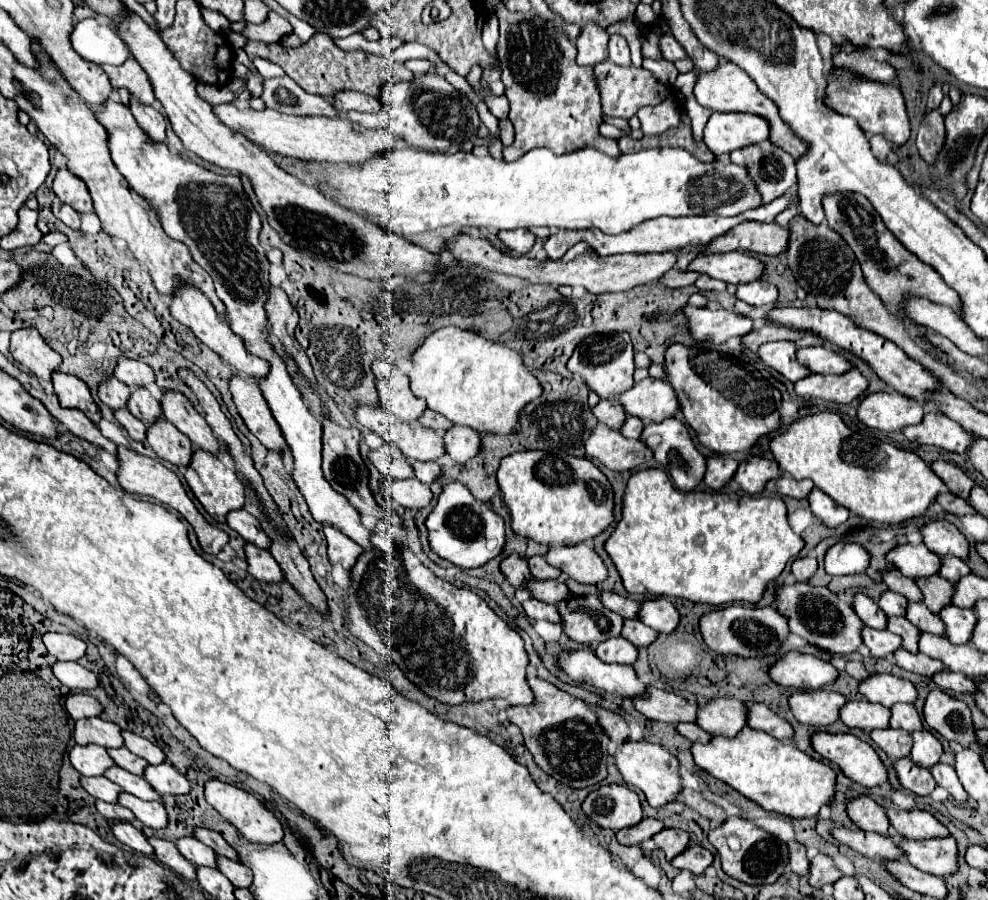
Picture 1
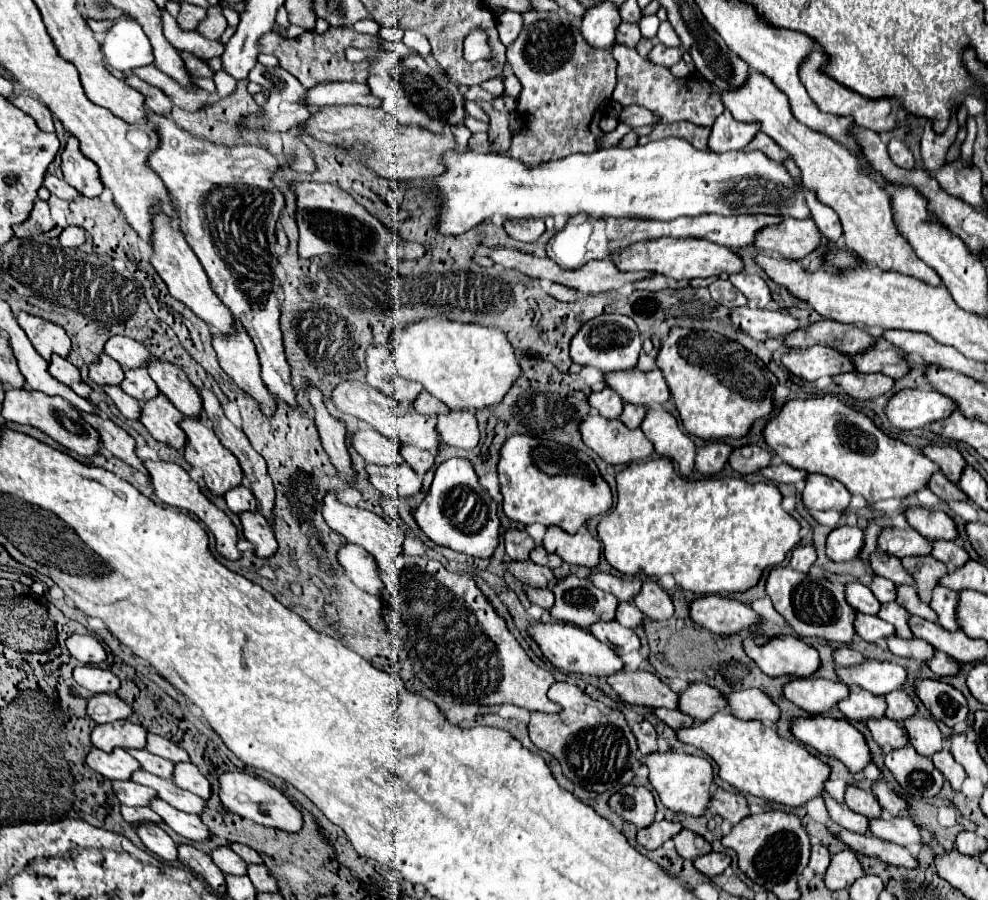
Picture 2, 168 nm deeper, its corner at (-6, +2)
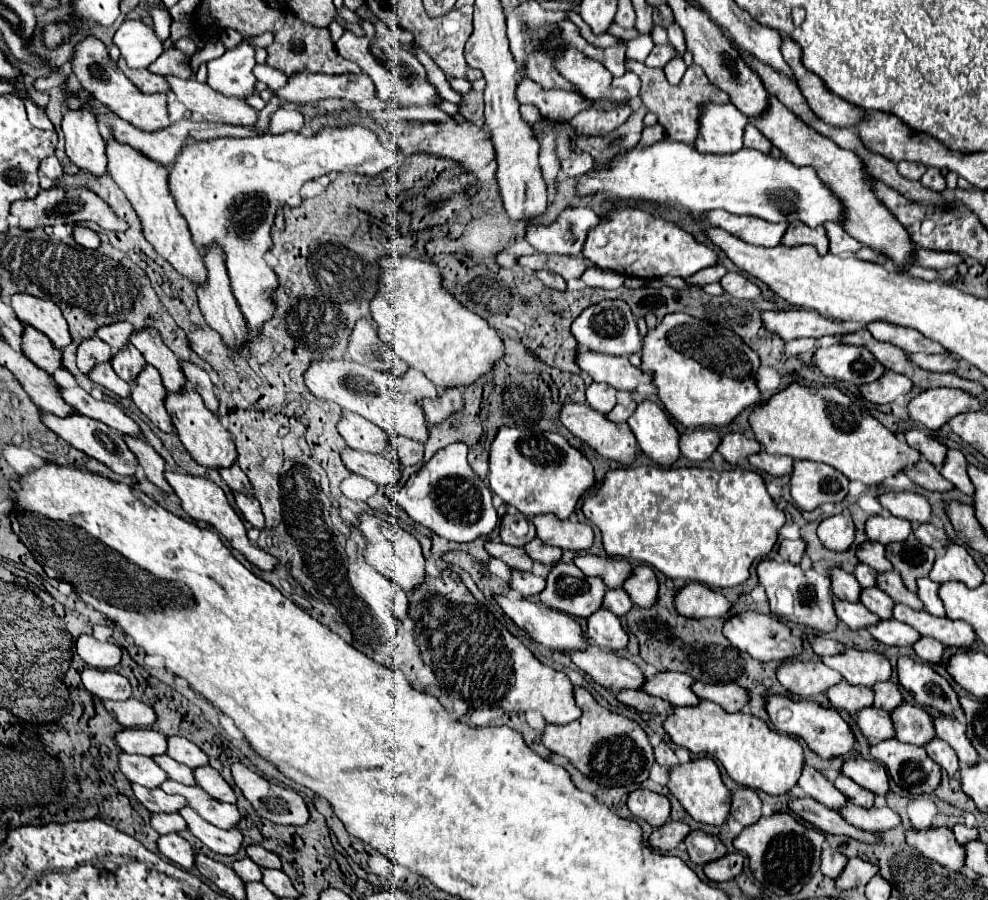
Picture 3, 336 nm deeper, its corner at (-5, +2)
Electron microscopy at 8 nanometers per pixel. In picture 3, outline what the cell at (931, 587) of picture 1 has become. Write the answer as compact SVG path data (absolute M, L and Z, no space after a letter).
M910 538L906 542L888 544L886 546L886 558L900 572L906 588L916 594L916 590L918 590L916 580L922 576L928 576L928 572L934 566L936 552L930 550L928 546L920 544L916 538Z

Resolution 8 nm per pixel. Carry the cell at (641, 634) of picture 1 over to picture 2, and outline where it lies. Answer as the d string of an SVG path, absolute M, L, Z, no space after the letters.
M619 602L619 608L617 608L617 616L615 620L627 628L635 628L641 620L643 620L643 614L639 608L635 608L631 602Z

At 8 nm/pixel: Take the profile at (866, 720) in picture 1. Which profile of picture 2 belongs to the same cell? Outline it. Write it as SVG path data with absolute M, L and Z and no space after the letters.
M849 692L845 700L839 702L839 710L845 714L849 720L867 720L867 718L881 718L885 714L885 698L875 696L871 692Z

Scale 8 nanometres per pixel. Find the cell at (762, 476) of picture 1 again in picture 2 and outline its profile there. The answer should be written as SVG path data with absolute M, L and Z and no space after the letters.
M743 446L743 448L735 448L731 452L729 464L733 466L733 470L737 470L741 474L751 474L751 472L757 472L757 470L769 466L769 458L771 458L771 454L759 446Z

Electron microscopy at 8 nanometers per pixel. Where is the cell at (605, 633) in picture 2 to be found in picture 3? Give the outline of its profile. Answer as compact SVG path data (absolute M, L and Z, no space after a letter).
M598 610L588 618L588 636L600 646L602 650L616 652L624 650L628 646L628 634L624 632L620 618L616 614L610 614L610 610Z

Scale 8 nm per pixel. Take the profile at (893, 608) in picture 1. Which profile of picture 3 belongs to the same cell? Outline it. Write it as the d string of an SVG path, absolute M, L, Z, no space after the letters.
M858 564L856 570L854 570L854 576L856 576L856 580L860 582L862 588L874 588L874 586L876 586L878 572L872 570L872 568L866 566L866 564Z

